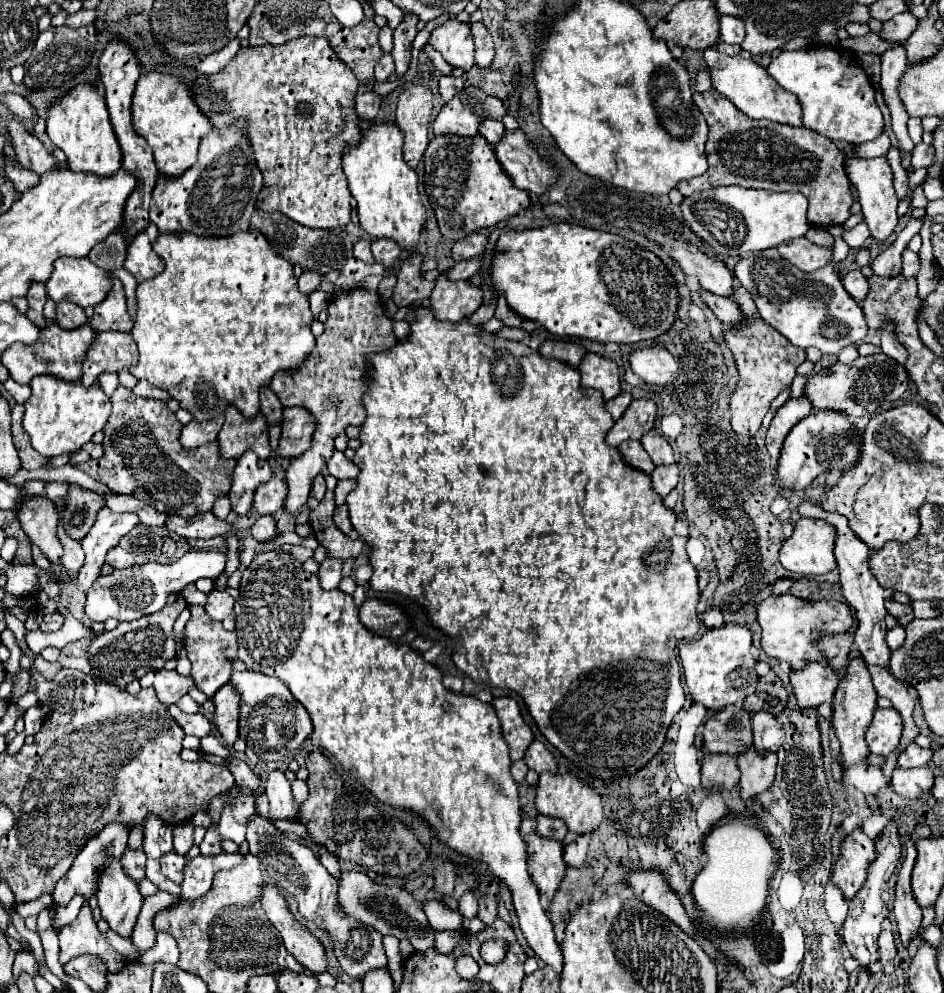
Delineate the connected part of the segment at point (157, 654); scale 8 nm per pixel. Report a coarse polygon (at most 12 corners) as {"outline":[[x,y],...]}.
{"outline":[[186,601],[118,623],[88,643],[94,681],[116,687],[176,655]]}

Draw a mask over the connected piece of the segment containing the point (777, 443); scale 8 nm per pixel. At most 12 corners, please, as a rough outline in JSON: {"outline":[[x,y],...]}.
{"outline":[[788,399],[774,415],[766,447],[780,457],[790,429],[810,415],[806,399]]}

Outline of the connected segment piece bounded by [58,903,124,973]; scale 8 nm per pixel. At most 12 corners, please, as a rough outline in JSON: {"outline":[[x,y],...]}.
{"outline":[[88,903],[78,917],[58,931],[60,963],[96,955],[110,973],[124,969],[98,931]]}

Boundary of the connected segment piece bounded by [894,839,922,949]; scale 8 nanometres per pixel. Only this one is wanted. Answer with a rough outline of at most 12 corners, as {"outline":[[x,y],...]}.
{"outline":[[908,839],[898,871],[894,915],[906,949],[918,937],[922,909],[910,887],[916,847]]}

